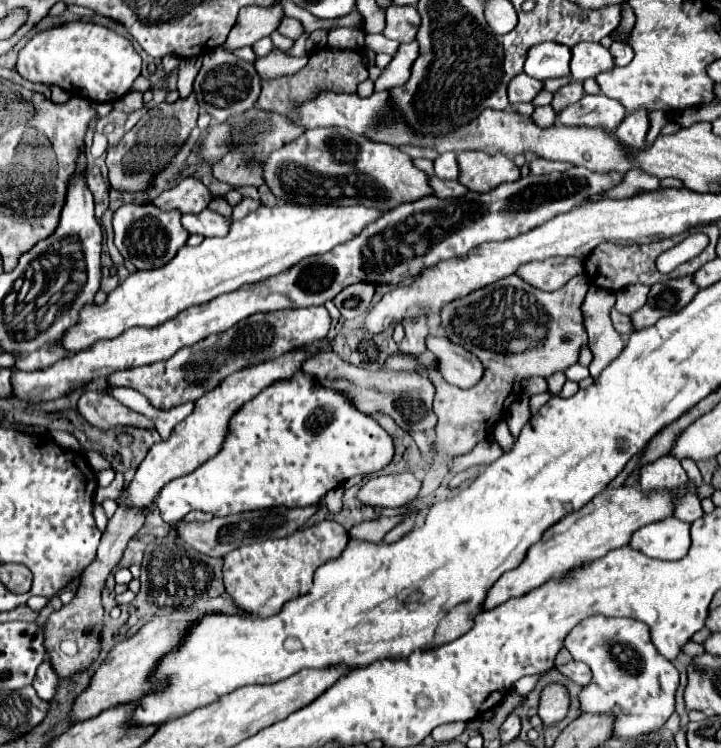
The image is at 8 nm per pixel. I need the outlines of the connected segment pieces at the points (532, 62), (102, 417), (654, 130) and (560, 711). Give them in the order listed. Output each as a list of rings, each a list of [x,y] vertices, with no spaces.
[[[537,44],[527,54],[525,74],[541,82],[549,78],[561,78],[561,76],[547,76],[547,74],[569,76],[569,60],[571,60],[571,50],[563,44]]]
[[[83,392],[77,402],[77,408],[79,414],[99,430],[113,430],[115,426],[135,426],[145,430],[155,428],[149,418],[133,412],[105,392]]]
[[[651,112],[649,118],[651,118],[651,128],[649,128],[645,144],[651,144],[657,138],[657,134],[661,132],[661,128],[667,124],[667,114],[665,112]]]
[[[547,686],[541,694],[541,704],[537,714],[545,726],[551,726],[563,720],[563,716],[567,714],[567,708],[569,708],[567,692],[559,686]]]

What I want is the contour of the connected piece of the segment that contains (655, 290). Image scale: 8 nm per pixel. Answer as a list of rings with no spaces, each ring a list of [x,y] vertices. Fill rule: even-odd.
[[[691,276],[651,286],[651,292],[647,296],[645,306],[631,314],[633,330],[649,328],[659,318],[669,316],[673,312],[679,312],[681,308],[685,308],[693,300],[693,296],[697,292],[699,292],[699,288],[695,286]]]

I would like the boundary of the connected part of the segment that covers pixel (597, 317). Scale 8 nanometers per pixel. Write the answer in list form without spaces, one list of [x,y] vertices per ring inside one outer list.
[[[589,288],[585,302],[581,306],[585,314],[585,328],[589,334],[589,350],[593,352],[593,362],[589,364],[589,372],[593,378],[601,374],[601,370],[615,360],[615,356],[623,350],[625,342],[621,334],[613,328],[609,320],[609,310],[615,306],[615,292],[607,292],[603,288]]]

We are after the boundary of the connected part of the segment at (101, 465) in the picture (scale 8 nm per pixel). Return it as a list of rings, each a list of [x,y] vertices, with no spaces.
[[[85,452],[85,456],[87,456],[89,466],[91,466],[95,472],[105,470],[105,468],[111,468],[111,466],[107,464],[107,460],[103,460],[103,456],[101,456],[99,452]]]

